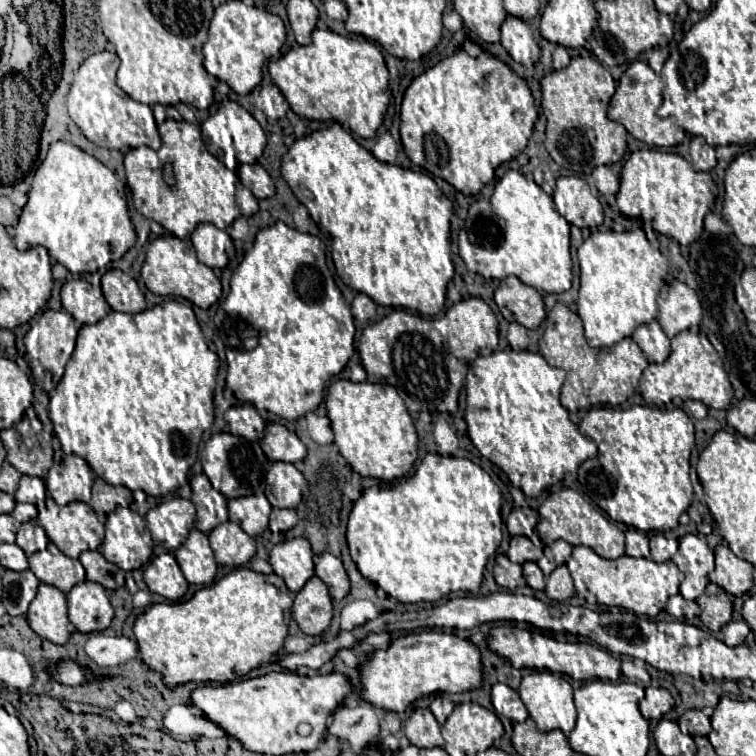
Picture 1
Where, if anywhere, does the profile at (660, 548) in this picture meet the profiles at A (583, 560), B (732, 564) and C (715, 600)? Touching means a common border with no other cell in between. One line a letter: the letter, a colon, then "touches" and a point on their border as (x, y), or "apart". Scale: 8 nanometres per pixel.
A: touches (659, 562)
B: apart
C: apart

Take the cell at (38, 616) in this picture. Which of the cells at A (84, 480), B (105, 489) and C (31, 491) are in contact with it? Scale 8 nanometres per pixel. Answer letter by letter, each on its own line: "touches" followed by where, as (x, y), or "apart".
A: apart
B: apart
C: apart

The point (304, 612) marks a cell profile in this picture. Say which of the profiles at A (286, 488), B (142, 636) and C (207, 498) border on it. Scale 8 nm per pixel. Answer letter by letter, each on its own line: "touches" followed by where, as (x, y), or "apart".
A: apart
B: touches (291, 607)
C: apart

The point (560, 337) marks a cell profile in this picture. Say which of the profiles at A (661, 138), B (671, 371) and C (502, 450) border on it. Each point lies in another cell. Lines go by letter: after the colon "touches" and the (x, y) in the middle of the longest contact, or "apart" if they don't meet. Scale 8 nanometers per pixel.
A: apart
B: touches (641, 376)
C: touches (562, 383)

